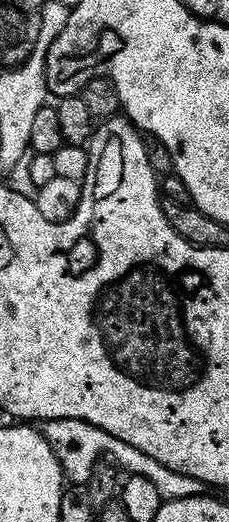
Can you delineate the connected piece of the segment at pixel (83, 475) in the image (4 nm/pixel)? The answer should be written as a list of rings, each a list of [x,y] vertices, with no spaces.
[[[48,419],[42,424],[41,430],[47,443],[53,449],[53,453],[59,459],[59,464],[63,466],[64,476],[72,484],[86,485],[91,479],[95,466],[101,462],[104,456],[107,456],[113,457],[114,462],[128,476],[136,475],[153,481],[153,485],[157,485],[157,493],[161,493],[161,497],[166,502],[198,499],[208,494],[209,488],[206,483],[197,481],[185,473],[173,473],[173,469],[165,469],[165,465],[161,465],[161,461],[153,461],[153,457],[145,457],[145,453],[141,453],[141,449],[133,449],[129,445],[125,445],[125,441],[117,441],[112,435],[106,435],[101,429],[97,429],[85,421]]]

